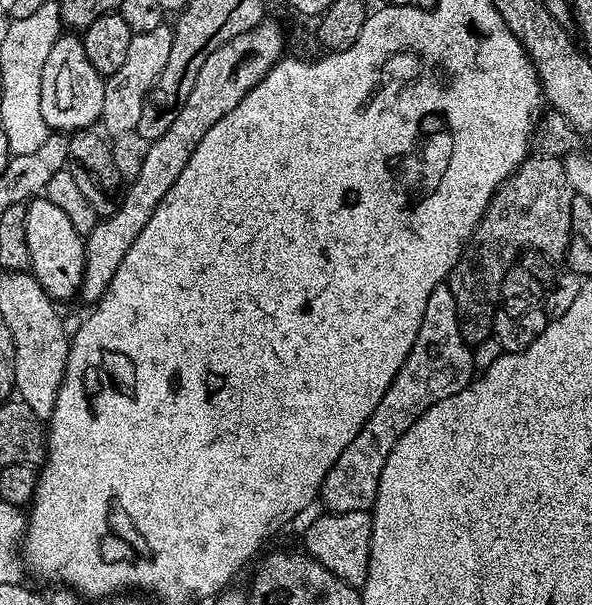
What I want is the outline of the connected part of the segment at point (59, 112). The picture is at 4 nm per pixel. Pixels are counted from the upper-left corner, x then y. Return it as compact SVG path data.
M61 35L42 67L42 119L46 119L49 130L67 135L91 130L102 115L104 82L105 78L86 59L83 40L76 35Z

